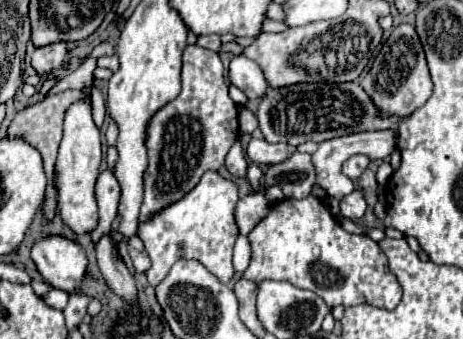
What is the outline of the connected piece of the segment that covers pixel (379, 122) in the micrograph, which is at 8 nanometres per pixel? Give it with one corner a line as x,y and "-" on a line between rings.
344,82
344,84
292,84
284,88
270,88
258,106
258,126
266,142
288,142
298,146
302,142
314,140
324,142
330,138
354,134
354,132
368,132
368,130
394,130
398,134
398,126
404,118
400,116
382,116
380,110
374,106
372,98
358,82

